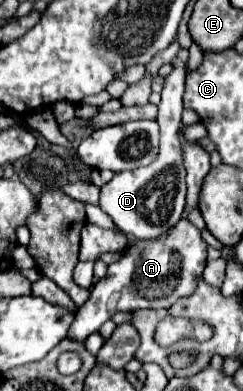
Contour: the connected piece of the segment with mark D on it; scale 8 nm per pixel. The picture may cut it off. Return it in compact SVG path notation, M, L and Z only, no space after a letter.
M182 48L178 52L178 56L170 62L172 64L172 72L164 78L164 88L162 88L162 102L158 104L158 118L156 122L160 124L160 152L154 158L154 162L150 162L144 168L136 168L136 170L126 170L126 172L118 172L112 182L108 182L102 188L100 194L100 208L112 218L114 226L118 230L122 230L128 238L152 238L158 236L166 230L170 230L170 226L174 226L184 210L186 204L186 168L184 168L184 160L182 160L182 140L178 136L180 132L180 116L182 116L182 94L184 94L184 78L188 72L188 50Z

